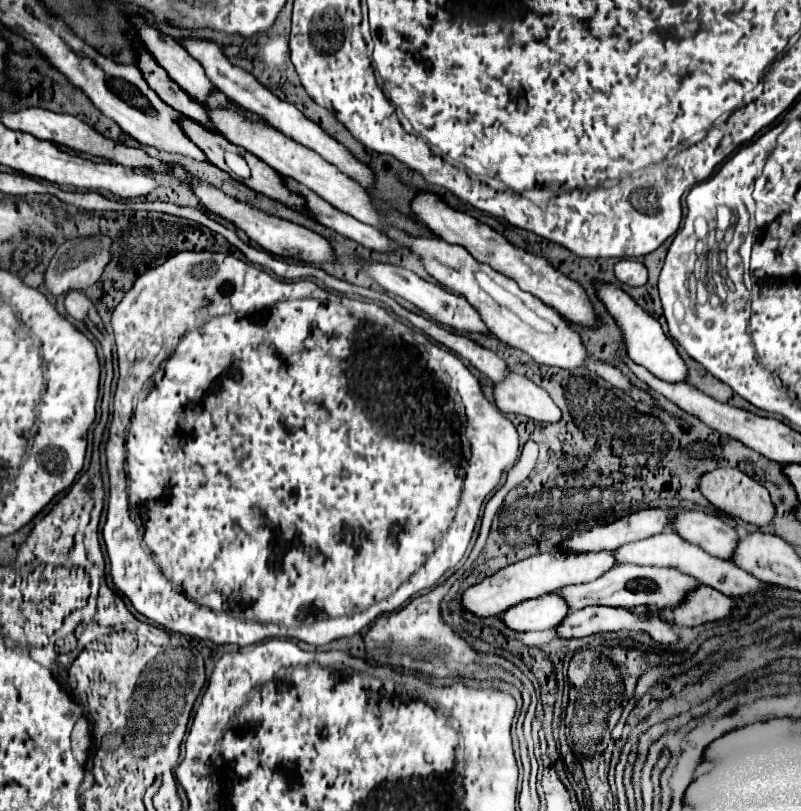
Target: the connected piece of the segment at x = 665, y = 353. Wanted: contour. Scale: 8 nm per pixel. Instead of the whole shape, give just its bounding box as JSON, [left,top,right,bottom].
[596,284,688,384]

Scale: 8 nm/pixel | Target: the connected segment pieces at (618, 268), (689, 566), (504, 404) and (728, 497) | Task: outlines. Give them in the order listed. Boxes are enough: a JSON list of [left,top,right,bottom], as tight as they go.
[[614,260,648,286],[616,532,772,596],[494,372,562,424],[700,468,776,528]]

